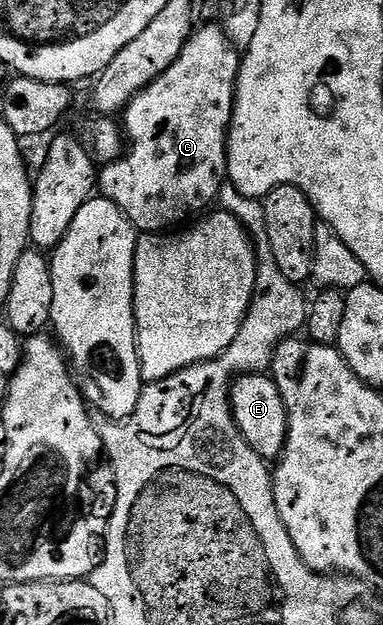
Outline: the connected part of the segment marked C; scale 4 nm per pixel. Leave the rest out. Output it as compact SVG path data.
M199 26L174 64L160 73L152 85L145 87L127 105L124 112L124 139L128 146L115 163L105 164L101 168L100 191L126 214L130 224L139 232L169 232L201 216L207 210L205 207L217 200L222 184L228 179L226 138L230 135L234 85L238 82L241 65L239 48L230 43L221 26Z

